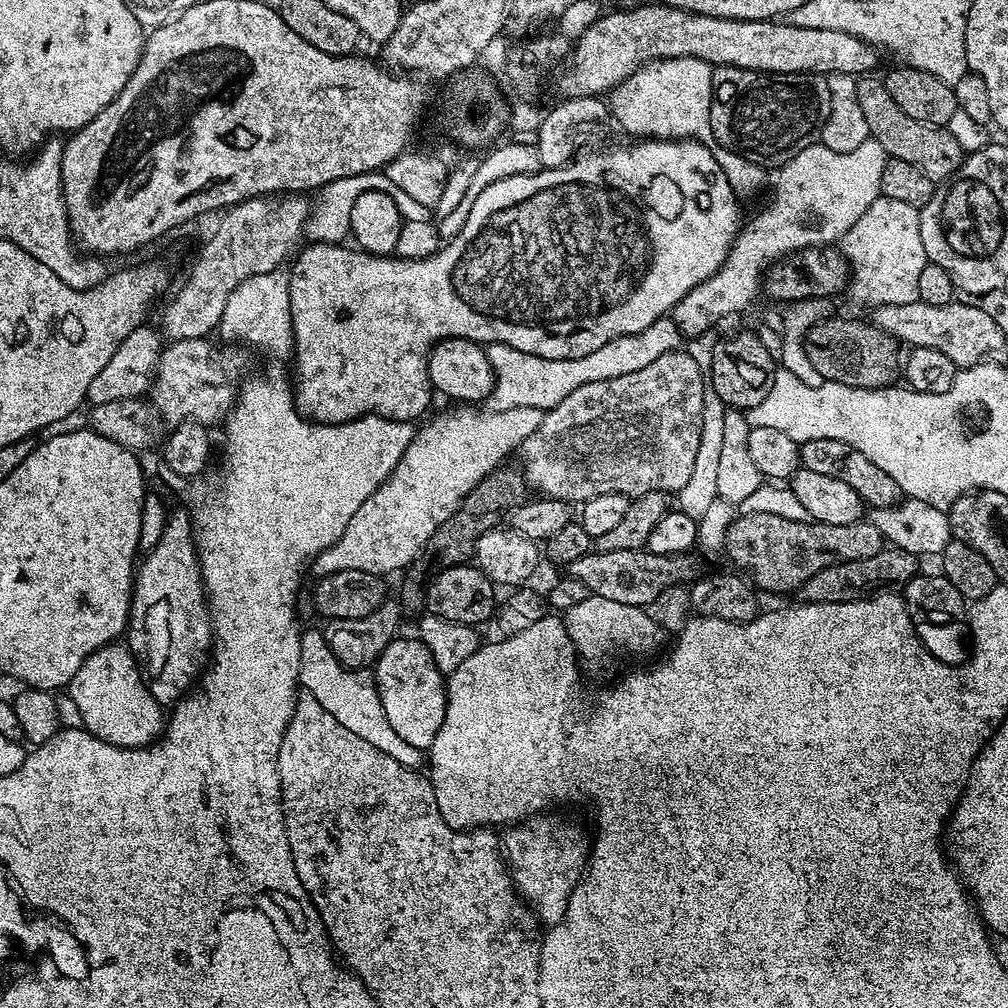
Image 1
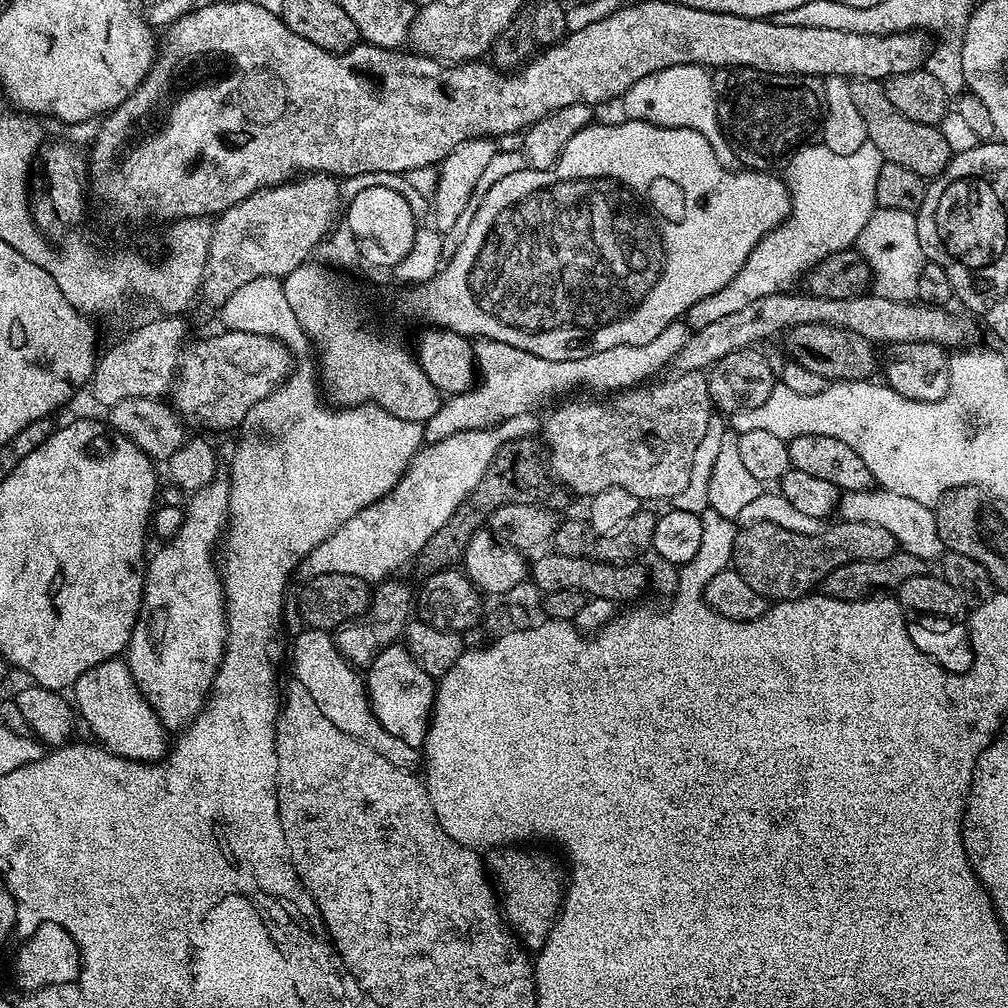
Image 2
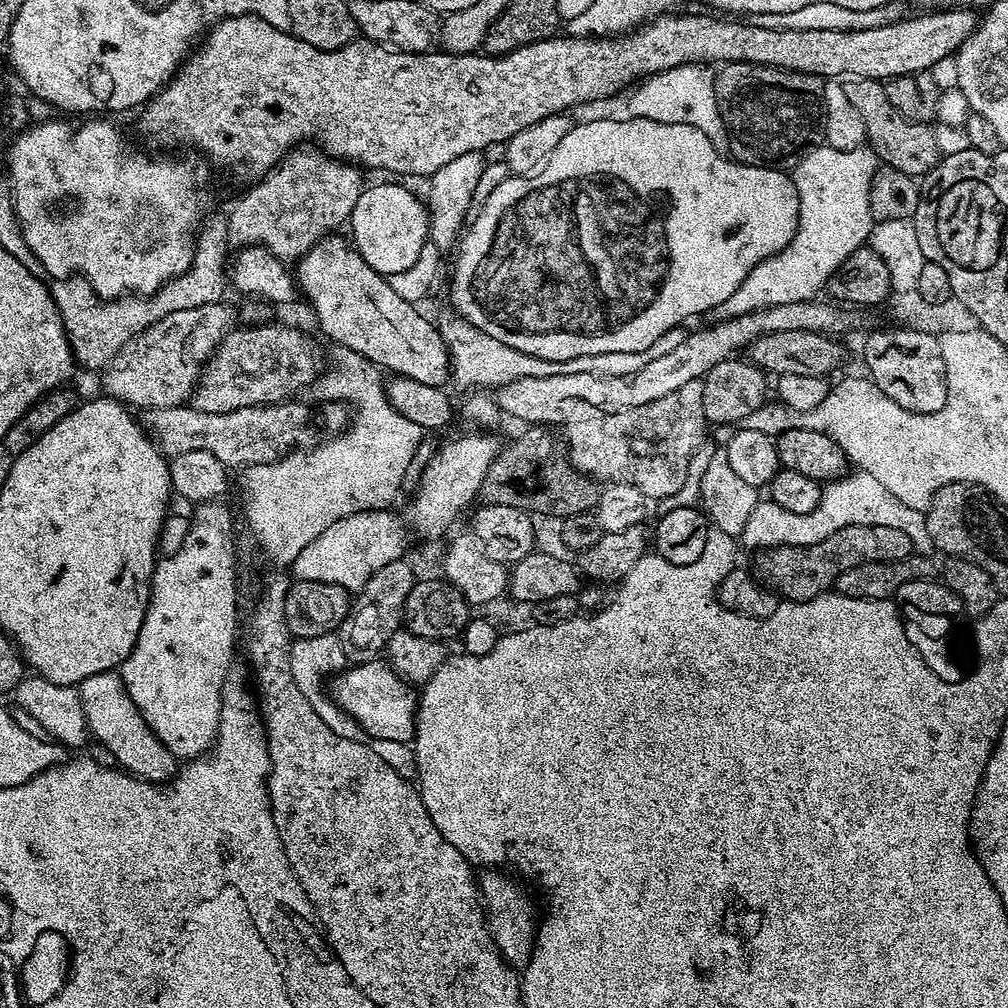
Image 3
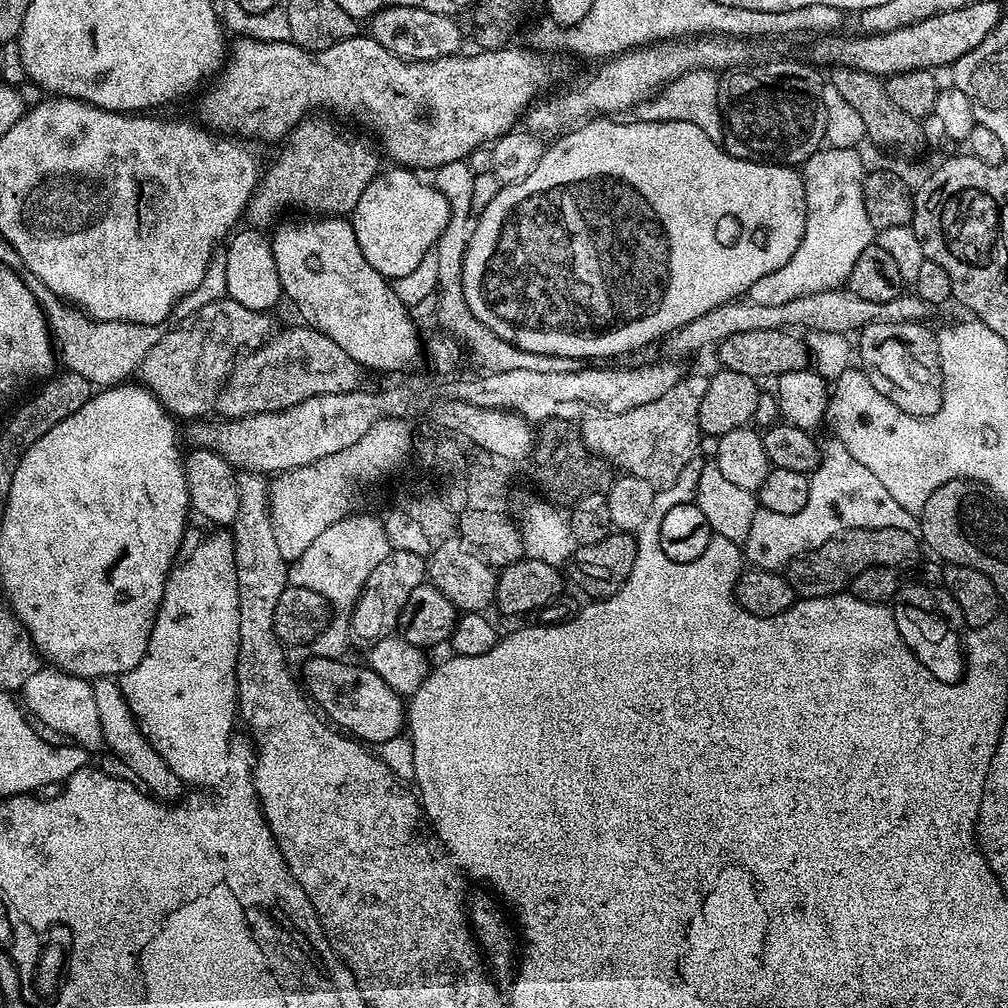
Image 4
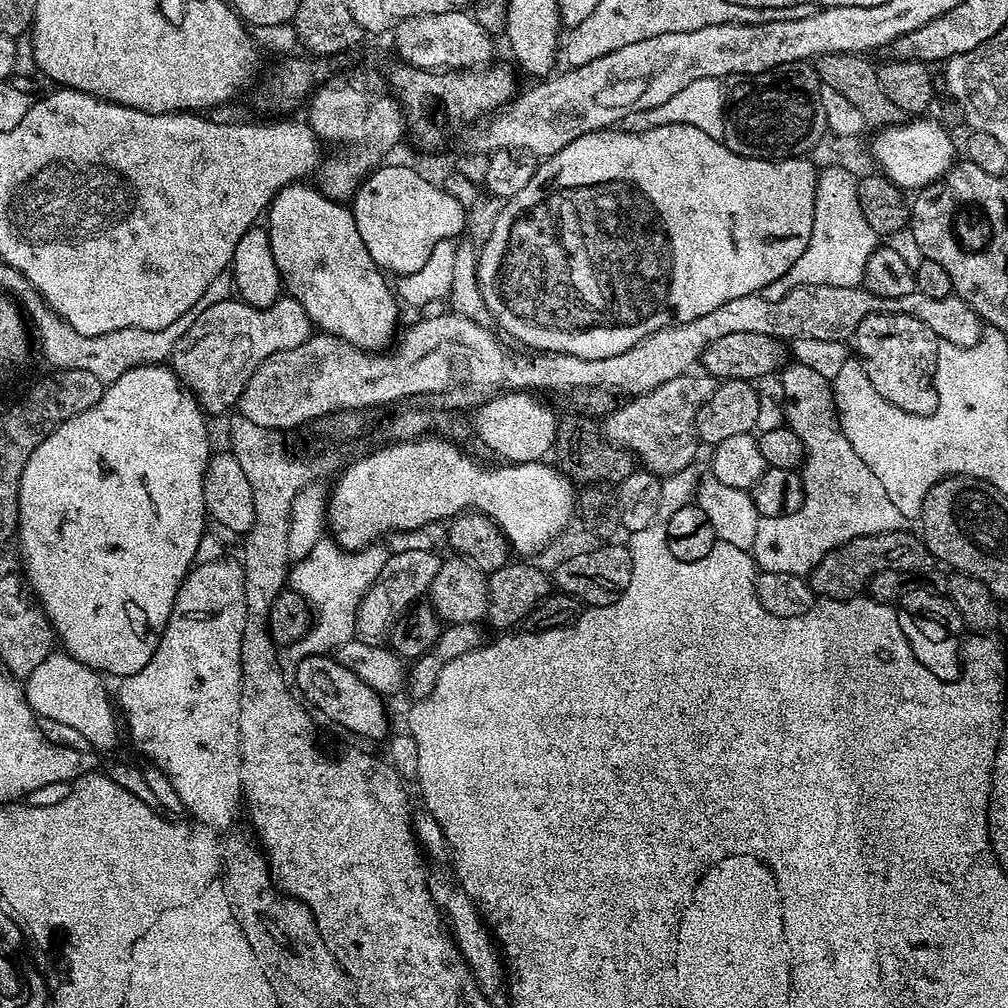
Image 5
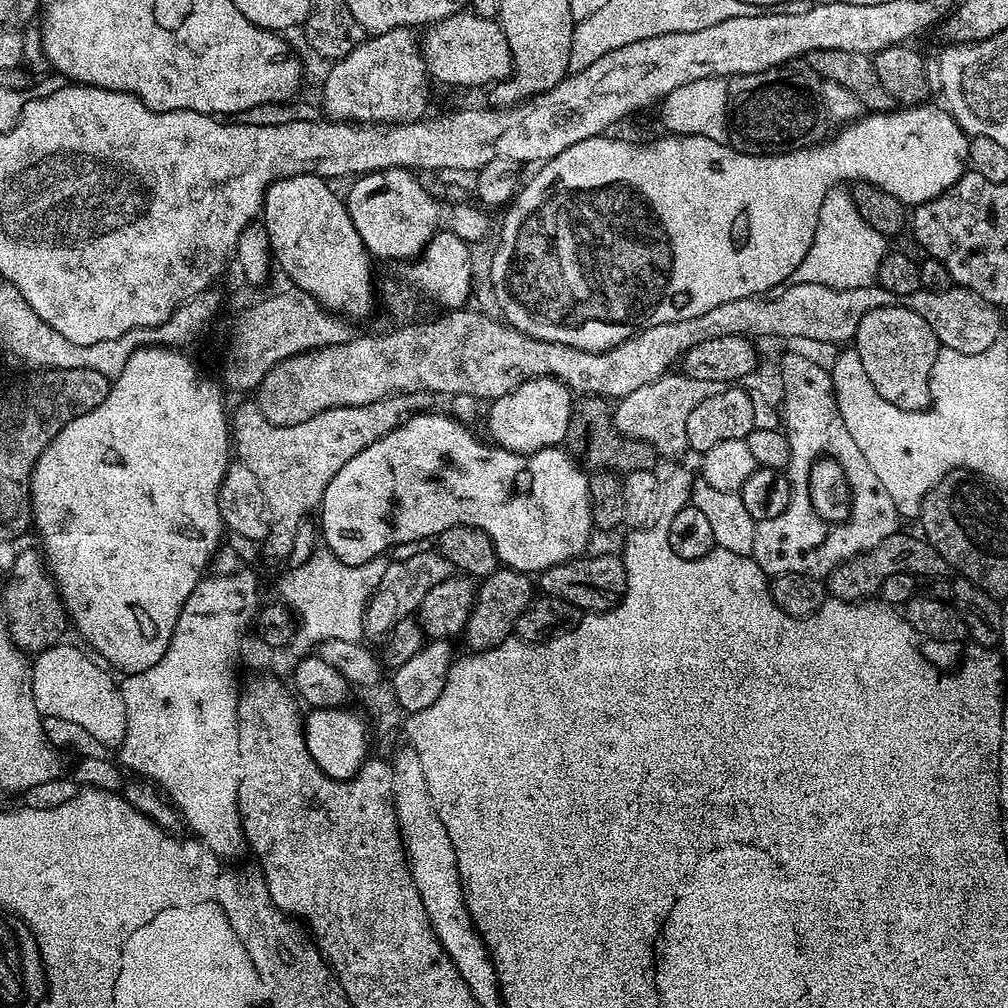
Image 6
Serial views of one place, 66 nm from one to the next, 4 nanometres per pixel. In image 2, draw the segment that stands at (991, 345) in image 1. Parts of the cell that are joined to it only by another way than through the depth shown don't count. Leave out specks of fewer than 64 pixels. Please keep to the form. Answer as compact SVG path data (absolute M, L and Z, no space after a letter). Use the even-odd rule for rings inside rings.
M789 290L778 294L766 294L762 298L757 298L755 302L750 302L750 306L742 306L742 310L737 310L735 314L730 314L726 318L721 318L718 322L710 322L710 326L702 326L695 329L692 336L678 350L678 354L672 359L671 367L677 373L682 372L704 372L711 369L713 364L726 358L726 354L734 354L734 350L742 350L753 346L760 346L763 340L768 340L771 336L779 337L785 330L794 326L806 326L807 324L825 324L831 328L849 328L856 334L862 334L862 338L871 340L873 345L891 346L894 344L905 344L911 340L918 342L930 342L938 344L945 349L952 350L968 336L968 328L956 316L946 316L943 307L928 307L927 304L919 302L902 303L892 301L890 298L882 297L877 294L865 294L855 296L847 300L846 298L818 298L811 296L806 290Z

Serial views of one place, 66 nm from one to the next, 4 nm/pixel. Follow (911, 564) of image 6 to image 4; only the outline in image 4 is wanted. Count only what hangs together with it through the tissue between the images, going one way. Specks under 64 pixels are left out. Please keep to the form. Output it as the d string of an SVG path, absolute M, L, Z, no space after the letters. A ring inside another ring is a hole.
M859 528L843 532L791 565L792 587L800 598L838 596L851 585L854 578L858 578L858 574L862 574L862 570L870 570L874 566L904 570L907 564L915 565L921 559L920 548L922 552L917 533L897 528Z

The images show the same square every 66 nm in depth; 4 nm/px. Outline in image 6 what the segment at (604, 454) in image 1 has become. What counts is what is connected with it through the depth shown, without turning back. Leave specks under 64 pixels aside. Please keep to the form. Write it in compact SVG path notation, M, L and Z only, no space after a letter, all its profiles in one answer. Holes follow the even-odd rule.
M683 374L661 376L615 401L616 428L624 436L646 442L656 451L657 457L680 456L689 451L686 421L690 419L690 410L694 410L702 398L722 394L724 387L726 385L722 382L706 382L702 378L690 378Z

